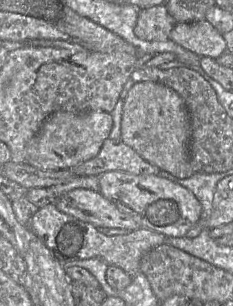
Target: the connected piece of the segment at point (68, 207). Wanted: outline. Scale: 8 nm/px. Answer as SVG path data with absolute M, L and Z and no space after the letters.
M74 189L57 197L54 203L61 212L97 228L123 228L129 231L141 228L134 217L120 211L114 202L98 191Z

